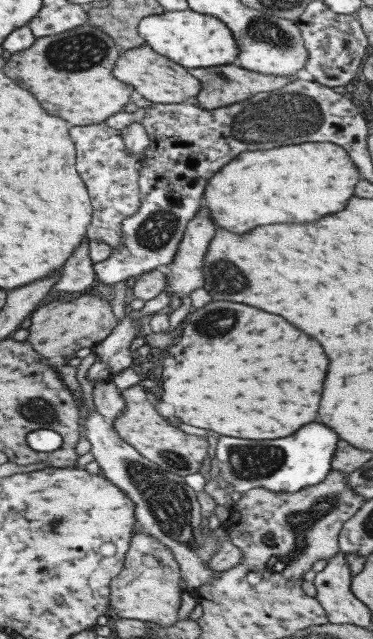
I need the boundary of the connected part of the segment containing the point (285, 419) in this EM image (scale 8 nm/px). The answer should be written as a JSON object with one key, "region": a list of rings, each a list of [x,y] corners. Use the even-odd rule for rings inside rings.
{"region":[[[208,302],[200,308],[191,308],[184,320],[186,320],[186,324],[182,328],[182,336],[179,336],[176,342],[167,348],[168,358],[162,360],[162,364],[164,364],[162,366],[162,388],[164,388],[162,400],[172,406],[174,416],[180,418],[184,424],[212,430],[212,432],[218,432],[222,436],[232,436],[232,438],[266,440],[266,438],[284,438],[286,434],[292,434],[294,430],[298,430],[300,426],[304,426],[316,418],[318,400],[320,400],[320,392],[322,392],[322,380],[324,380],[326,366],[328,366],[328,360],[326,360],[322,348],[318,346],[318,342],[314,342],[312,338],[302,334],[298,328],[290,326],[288,322],[284,322],[282,318],[278,318],[274,314],[266,314],[262,310],[256,310],[256,308],[250,308],[244,304],[236,304],[236,302]]]}

